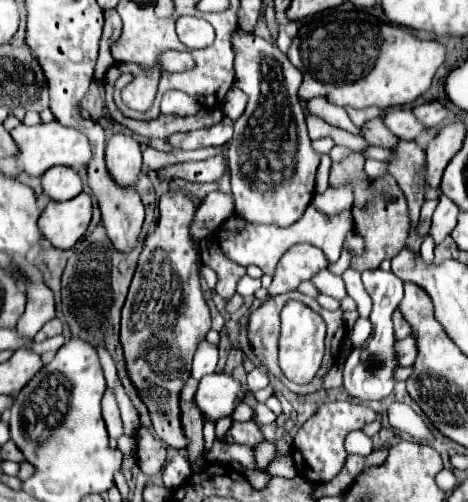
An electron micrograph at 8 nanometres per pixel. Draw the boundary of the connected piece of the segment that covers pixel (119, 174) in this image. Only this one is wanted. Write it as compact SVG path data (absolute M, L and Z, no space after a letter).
M114 133L106 143L106 165L118 183L134 185L142 169L140 143L124 133Z

